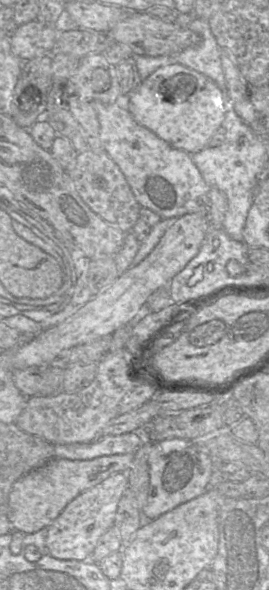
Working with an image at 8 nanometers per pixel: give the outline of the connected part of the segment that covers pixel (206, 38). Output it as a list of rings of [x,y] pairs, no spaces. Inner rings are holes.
[[[195,18],[188,28],[197,33],[201,40],[177,54],[170,54],[173,64],[180,64],[204,74],[223,89],[226,83],[222,67],[221,48],[213,35],[207,20]]]

